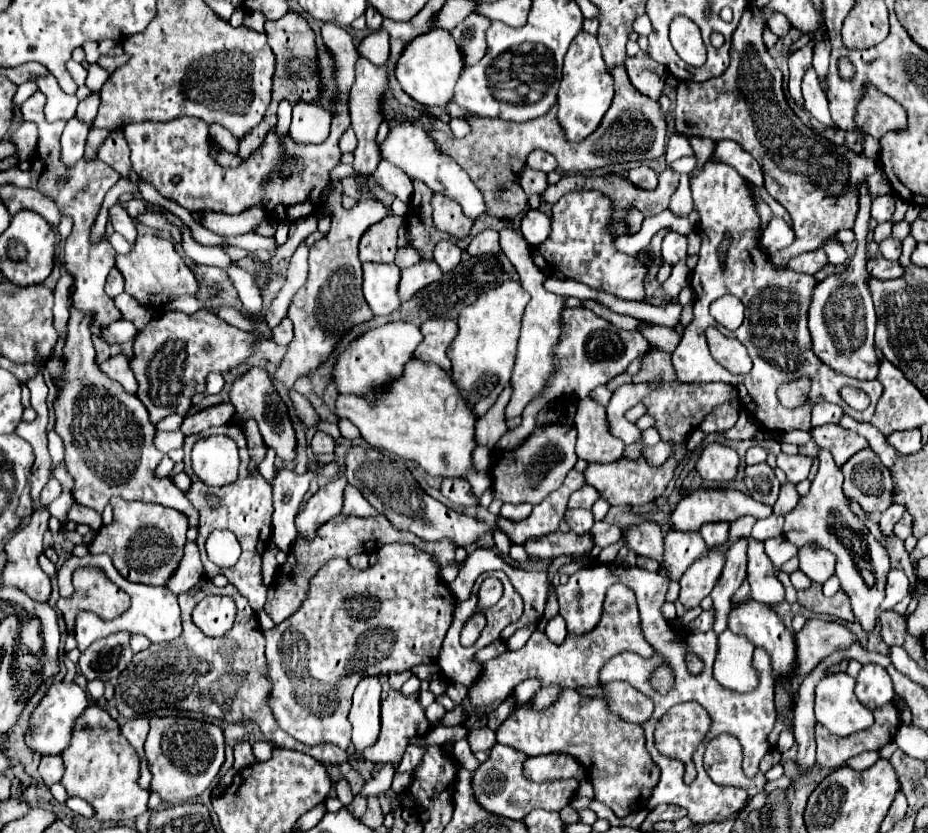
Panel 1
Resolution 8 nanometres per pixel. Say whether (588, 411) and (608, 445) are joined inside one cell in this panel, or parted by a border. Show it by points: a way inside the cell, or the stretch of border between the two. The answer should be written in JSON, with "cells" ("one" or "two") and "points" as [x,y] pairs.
{"cells":"one","points":[[599,427]]}

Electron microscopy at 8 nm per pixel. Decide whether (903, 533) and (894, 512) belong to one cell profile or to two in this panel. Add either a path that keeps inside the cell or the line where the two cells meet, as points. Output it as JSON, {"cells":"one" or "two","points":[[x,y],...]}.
{"cells":"two","points":[[894,534],[895,523],[904,515],[905,511]]}

